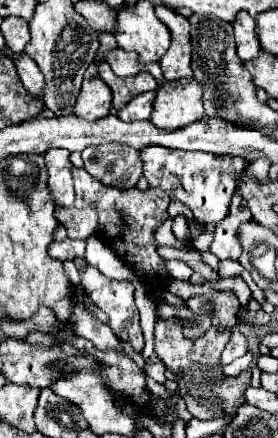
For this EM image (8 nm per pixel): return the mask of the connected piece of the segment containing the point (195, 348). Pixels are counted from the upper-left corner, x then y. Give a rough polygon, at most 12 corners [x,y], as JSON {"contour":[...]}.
{"contour":[[155,324],[155,354],[197,420],[231,420],[251,372],[225,376],[227,328]]}

